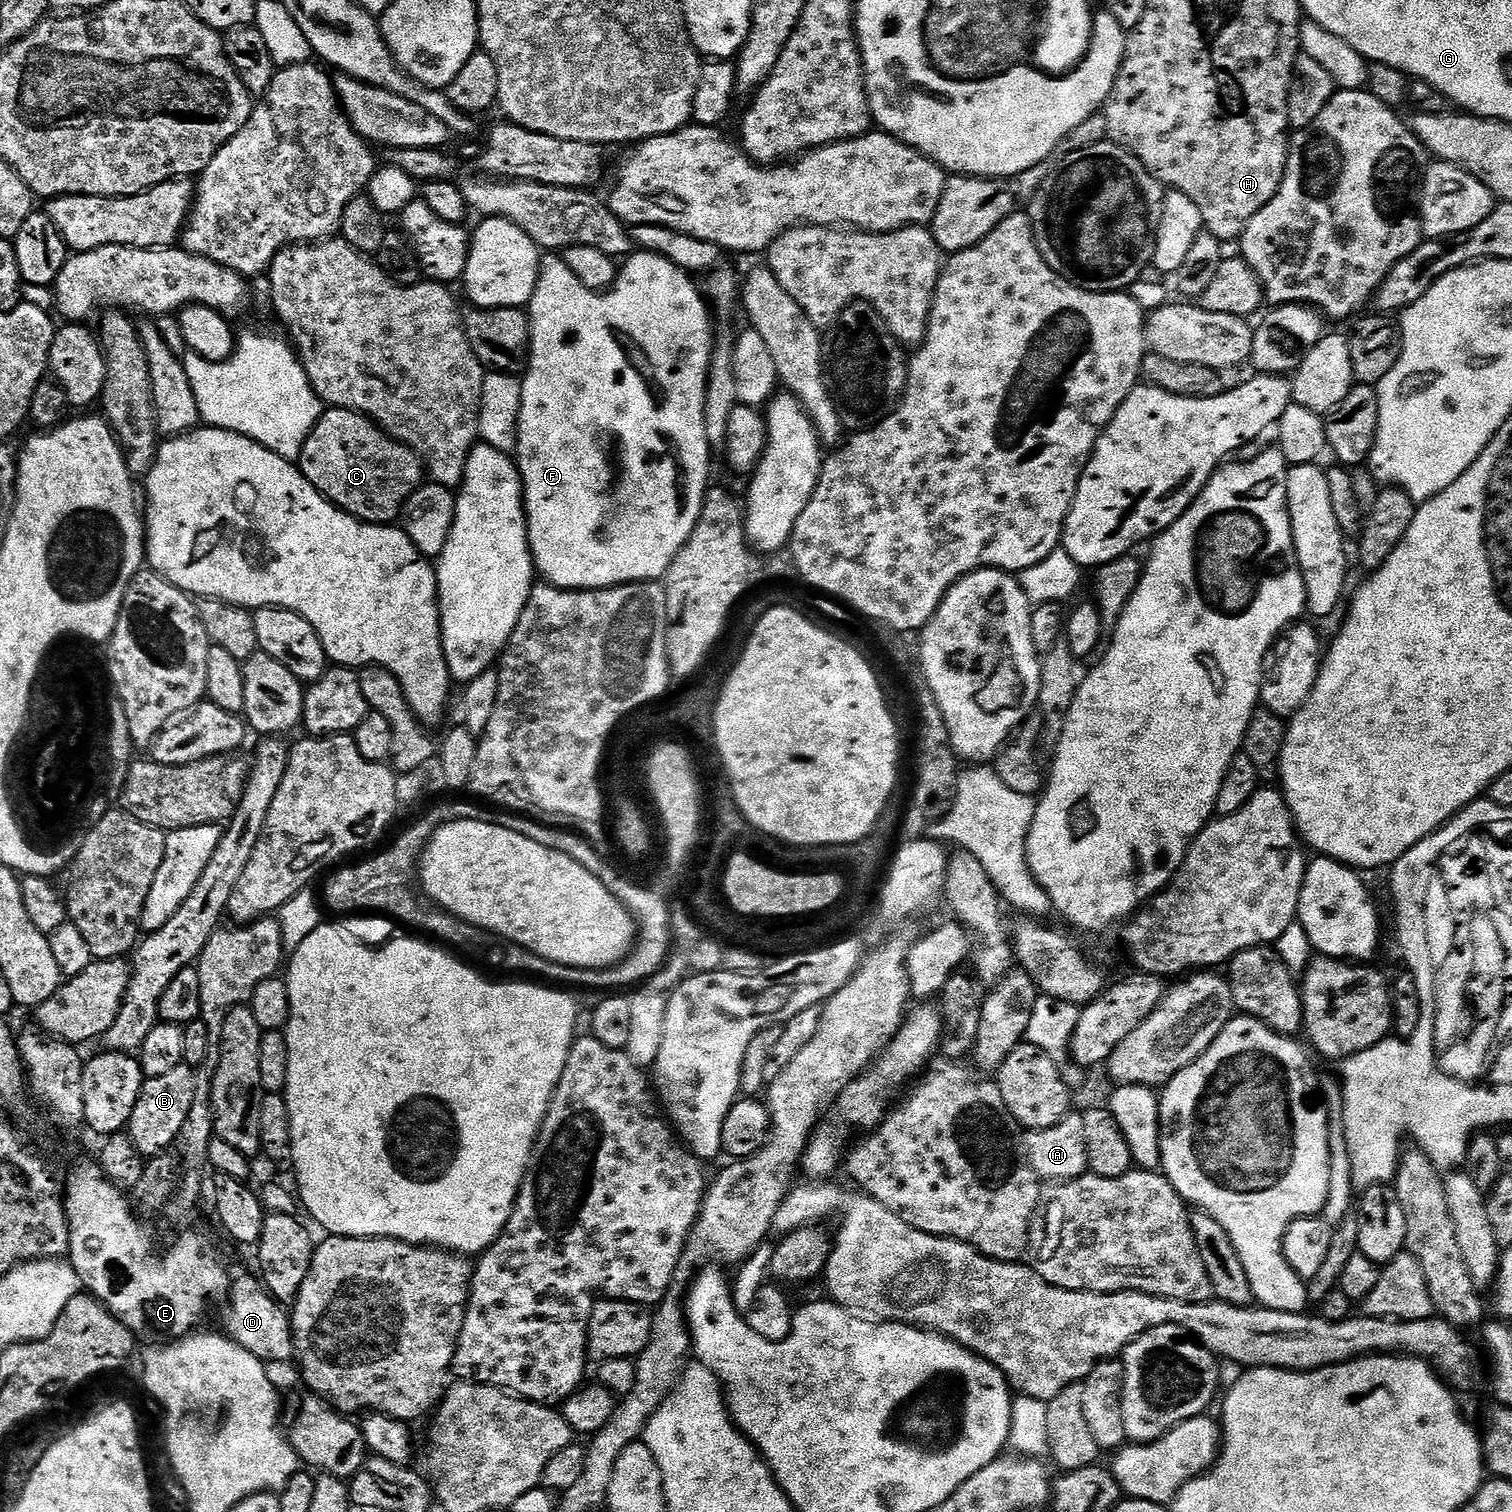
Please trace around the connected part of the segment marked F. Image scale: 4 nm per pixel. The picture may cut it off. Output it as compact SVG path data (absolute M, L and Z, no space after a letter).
M636 250L623 261L622 267L616 273L616 280L612 287L607 290L593 290L582 286L578 278L566 266L563 258L556 254L544 254L540 257L540 277L536 283L536 289L532 299L526 305L528 321L530 322L530 350L528 351L528 368L522 373L522 406L518 418L518 434L516 435L515 459L518 461L520 479L524 485L524 515L528 518L528 549L532 551L532 562L537 573L540 572L545 581L559 588L613 588L619 584L637 584L643 580L663 581L668 568L674 562L678 550L690 538L698 518L702 514L702 502L704 495L708 492L710 481L708 481L708 467L712 464L714 453L708 447L706 438L706 390L708 389L708 371L712 365L712 353L714 351L714 336L712 340L712 316L709 301L705 293L696 289L696 284L691 275L683 272L674 262L666 257L659 256L653 252Z

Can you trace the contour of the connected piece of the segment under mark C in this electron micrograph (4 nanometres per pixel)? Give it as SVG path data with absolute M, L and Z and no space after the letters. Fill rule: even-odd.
M350 408L321 411L320 420L302 446L298 467L334 507L368 524L399 521L404 503L426 480L424 462L414 449L387 436L369 416Z

